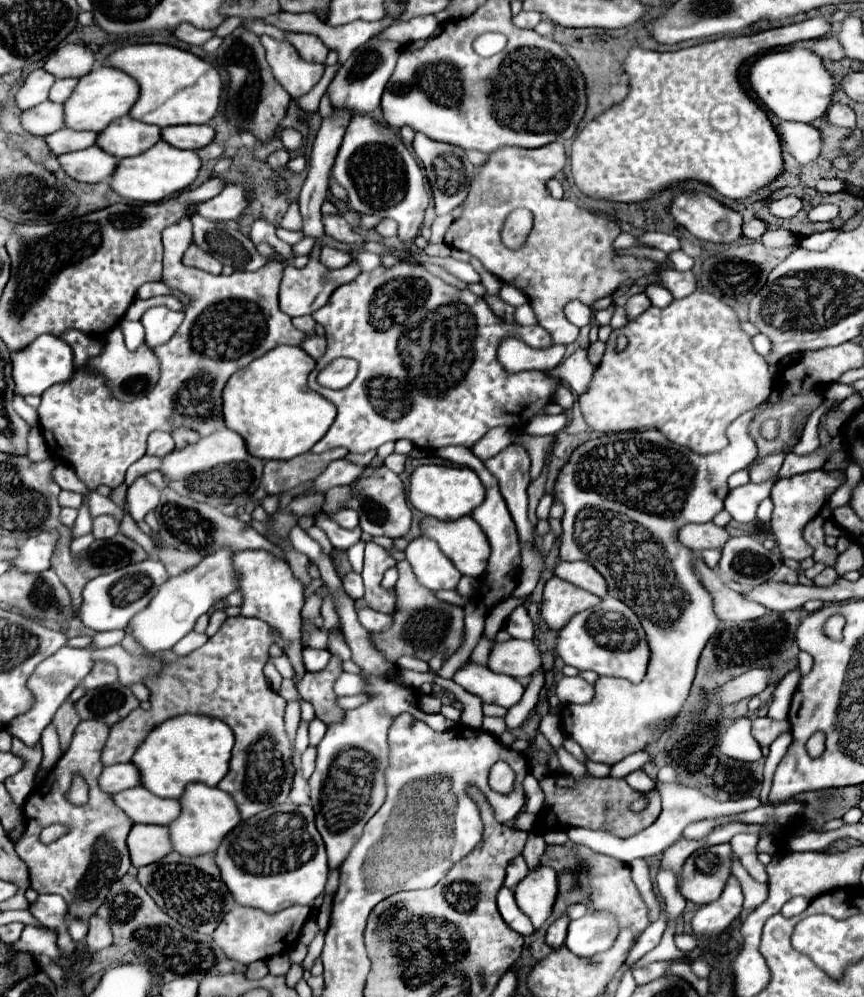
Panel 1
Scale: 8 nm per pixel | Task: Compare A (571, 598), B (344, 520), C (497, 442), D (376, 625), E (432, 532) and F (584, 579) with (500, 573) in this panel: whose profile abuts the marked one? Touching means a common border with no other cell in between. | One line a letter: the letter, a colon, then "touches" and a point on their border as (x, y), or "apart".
A: apart
B: apart
C: touches (477, 456)
D: apart
E: touches (488, 543)
F: apart

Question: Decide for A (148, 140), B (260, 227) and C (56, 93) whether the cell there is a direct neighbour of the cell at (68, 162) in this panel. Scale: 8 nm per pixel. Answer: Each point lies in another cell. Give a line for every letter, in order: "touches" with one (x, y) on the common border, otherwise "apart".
A: touches (107, 152)
B: apart
C: apart

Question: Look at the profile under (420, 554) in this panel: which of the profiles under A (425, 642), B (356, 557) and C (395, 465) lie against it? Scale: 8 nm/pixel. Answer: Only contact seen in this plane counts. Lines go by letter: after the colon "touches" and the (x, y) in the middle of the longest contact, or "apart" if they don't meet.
A: touches (417, 578)
B: apart
C: apart

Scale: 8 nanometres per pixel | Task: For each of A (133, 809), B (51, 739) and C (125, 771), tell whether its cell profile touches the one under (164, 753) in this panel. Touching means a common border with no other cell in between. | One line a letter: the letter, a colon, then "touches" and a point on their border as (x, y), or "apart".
A: touches (156, 794)
B: apart
C: touches (139, 771)

